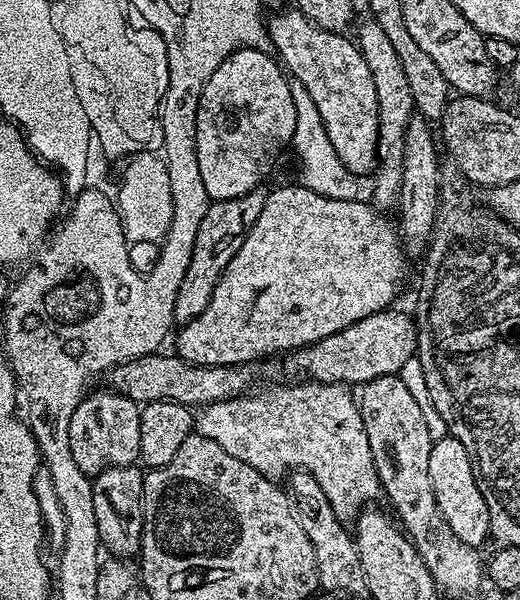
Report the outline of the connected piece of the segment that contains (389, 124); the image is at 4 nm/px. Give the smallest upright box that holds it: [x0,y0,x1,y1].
[354,18,416,206]

